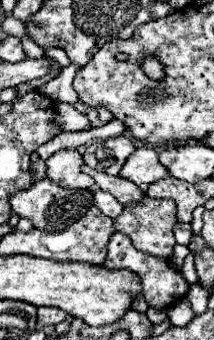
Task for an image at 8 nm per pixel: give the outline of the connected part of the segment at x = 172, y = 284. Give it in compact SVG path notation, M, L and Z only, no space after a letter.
M115 233L107 245L107 259L105 259L105 267L107 269L129 269L133 273L137 273L143 281L143 297L149 303L149 307L157 307L157 309L167 309L171 307L175 301L179 301L185 293L187 293L187 281L183 279L183 275L175 269L169 267L167 259L161 257L151 257L147 253L141 253L133 247L131 239L125 237L123 233Z

